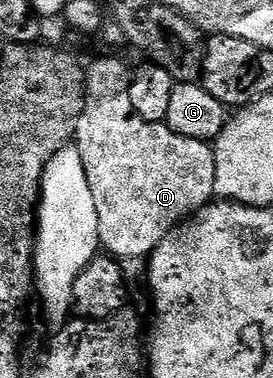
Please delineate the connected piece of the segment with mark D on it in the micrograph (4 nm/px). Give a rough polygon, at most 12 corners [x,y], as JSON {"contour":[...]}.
{"contour":[[98,59],[73,137],[99,244],[145,260],[215,198],[213,146]]}

